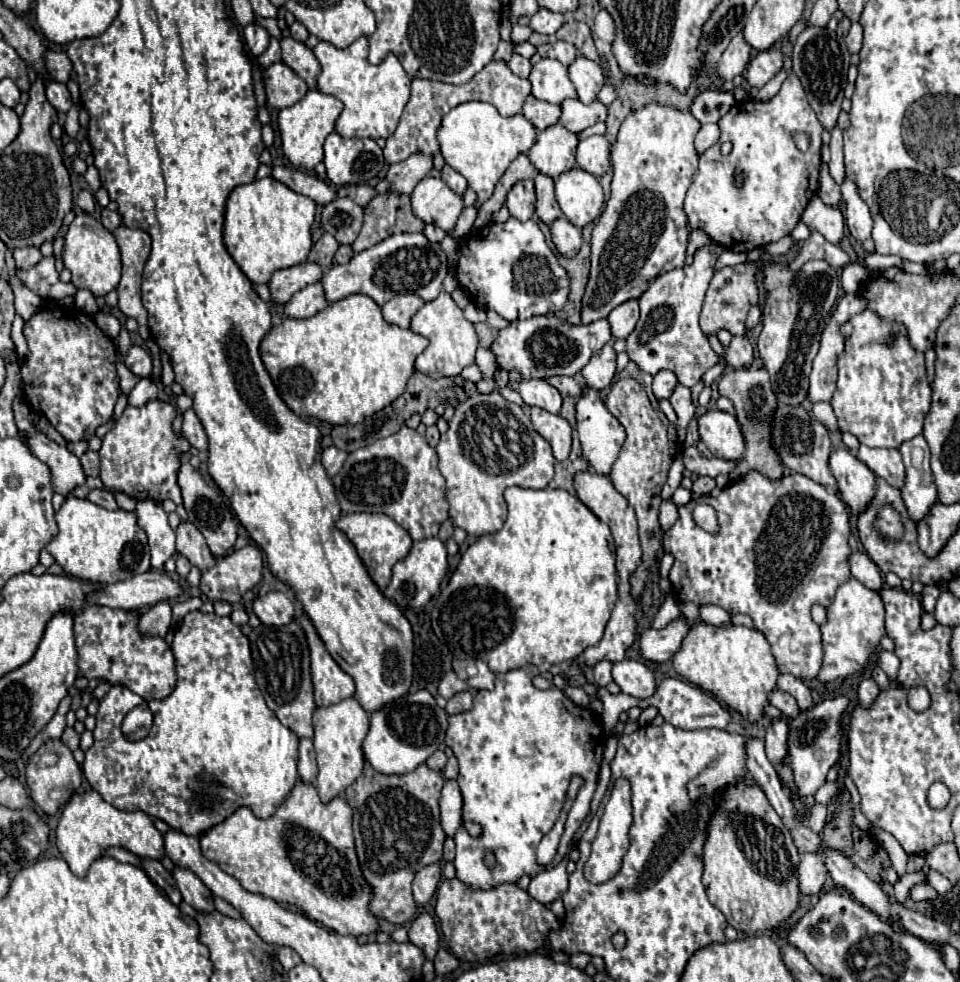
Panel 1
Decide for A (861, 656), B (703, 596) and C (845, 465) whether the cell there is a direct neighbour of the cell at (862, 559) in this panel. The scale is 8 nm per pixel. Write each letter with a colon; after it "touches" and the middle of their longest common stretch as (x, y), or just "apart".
A: touches (864, 584)
B: touches (848, 564)
C: apart

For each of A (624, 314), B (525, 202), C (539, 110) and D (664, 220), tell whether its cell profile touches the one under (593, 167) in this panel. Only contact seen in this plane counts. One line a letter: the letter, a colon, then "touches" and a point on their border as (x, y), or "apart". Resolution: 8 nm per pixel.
A: apart
B: apart
C: apart
D: touches (611, 159)

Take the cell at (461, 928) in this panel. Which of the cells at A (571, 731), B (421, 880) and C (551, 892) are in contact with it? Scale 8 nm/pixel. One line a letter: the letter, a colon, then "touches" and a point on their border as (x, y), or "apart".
A: touches (483, 889)
B: touches (438, 886)
C: touches (535, 899)

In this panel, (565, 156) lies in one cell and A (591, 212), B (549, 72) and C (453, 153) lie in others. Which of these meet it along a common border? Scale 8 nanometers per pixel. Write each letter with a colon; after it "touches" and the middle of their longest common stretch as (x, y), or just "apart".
A: touches (564, 172)
B: apart
C: touches (533, 143)

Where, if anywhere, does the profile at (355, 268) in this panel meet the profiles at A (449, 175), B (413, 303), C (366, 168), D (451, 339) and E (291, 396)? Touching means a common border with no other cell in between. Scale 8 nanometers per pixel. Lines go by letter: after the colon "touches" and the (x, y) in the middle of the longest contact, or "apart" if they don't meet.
A: apart
B: touches (406, 293)
C: apart
D: touches (435, 297)
E: touches (358, 293)

